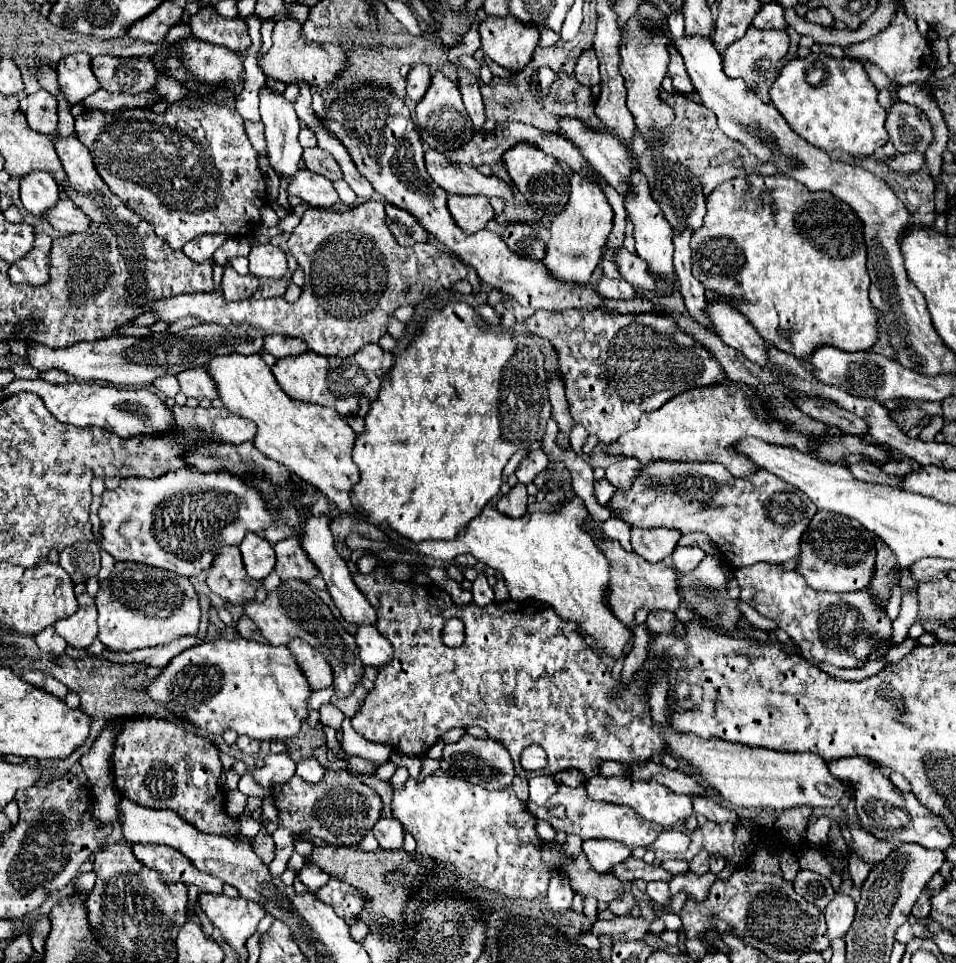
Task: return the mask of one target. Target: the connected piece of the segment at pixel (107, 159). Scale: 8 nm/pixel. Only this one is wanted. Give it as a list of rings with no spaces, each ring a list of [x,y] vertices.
[[[219,87],[207,95],[199,95],[199,93],[189,93],[183,101],[169,105],[163,113],[155,113],[151,109],[129,109],[129,111],[121,111],[121,113],[81,113],[75,117],[75,133],[81,139],[81,143],[91,151],[91,157],[95,161],[95,169],[101,175],[101,179],[109,185],[109,189],[139,217],[143,217],[145,221],[149,221],[155,227],[155,235],[163,237],[173,249],[183,249],[183,245],[199,235],[205,233],[225,233],[231,237],[245,237],[249,235],[255,225],[261,221],[259,217],[259,209],[263,207],[263,203],[269,201],[267,191],[265,191],[265,179],[257,167],[257,151],[253,149],[251,141],[247,139],[245,127],[243,127],[243,119],[241,115],[235,111],[235,99],[233,93],[227,87]]]

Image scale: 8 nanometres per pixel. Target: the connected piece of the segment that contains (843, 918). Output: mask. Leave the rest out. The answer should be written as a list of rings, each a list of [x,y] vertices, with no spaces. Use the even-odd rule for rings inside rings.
[[[837,893],[835,899],[825,909],[829,939],[845,937],[845,933],[849,931],[849,927],[853,923],[853,915],[855,915],[855,903],[853,903],[853,899],[849,895]]]

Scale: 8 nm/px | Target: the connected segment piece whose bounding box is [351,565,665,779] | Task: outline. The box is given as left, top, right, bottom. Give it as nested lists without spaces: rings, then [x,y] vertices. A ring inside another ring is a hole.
[[[381,565],[381,569],[379,569],[377,573],[373,573],[373,575],[355,573],[355,575],[353,575],[353,581],[355,581],[355,585],[359,587],[359,591],[367,597],[367,601],[373,605],[373,609],[377,611],[377,629],[379,629],[379,633],[383,633],[383,635],[391,641],[391,647],[393,647],[391,665],[383,665],[383,669],[379,669],[377,679],[375,679],[375,687],[367,693],[367,697],[365,697],[365,701],[363,701],[363,705],[361,705],[361,709],[359,709],[359,711],[355,713],[355,717],[351,719],[353,729],[355,729],[357,733],[361,733],[365,739],[369,739],[369,741],[373,741],[373,743],[391,745],[397,753],[403,753],[403,755],[407,755],[407,757],[421,757],[421,755],[425,755],[425,753],[437,743],[437,739],[439,739],[443,733],[447,733],[449,729],[453,729],[453,727],[477,725],[477,727],[483,727],[483,729],[489,733],[489,737],[493,737],[495,741],[499,741],[501,745],[507,747],[507,751],[511,753],[511,759],[513,759],[513,763],[515,763],[515,771],[517,771],[517,775],[523,777],[523,779],[529,779],[529,777],[535,777],[535,775],[555,775],[555,773],[559,773],[559,771],[563,771],[563,769],[579,769],[579,771],[585,773],[585,777],[593,777],[593,775],[597,775],[597,769],[599,769],[599,761],[601,761],[601,759],[615,759],[615,761],[619,761],[619,763],[633,763],[633,761],[645,761],[645,759],[649,759],[653,753],[661,753],[661,751],[663,751],[665,741],[663,741],[663,737],[661,737],[661,733],[659,733],[659,727],[651,721],[649,709],[647,709],[647,705],[645,705],[645,689],[643,689],[643,683],[645,683],[645,677],[647,677],[647,675],[643,675],[643,673],[645,673],[649,667],[653,667],[651,661],[645,663],[643,669],[635,673],[633,683],[631,683],[629,687],[623,687],[621,681],[615,681],[615,679],[611,677],[611,671],[609,671],[609,669],[599,661],[599,657],[587,647],[587,643],[583,641],[583,637],[581,637],[581,633],[579,633],[579,627],[577,627],[575,623],[569,623],[569,621],[563,621],[561,617],[557,617],[557,613],[555,613],[551,607],[537,607],[537,605],[531,605],[531,603],[527,605],[525,601],[511,601],[511,599],[509,599],[509,601],[503,601],[503,603],[493,601],[493,603],[487,605],[487,607],[477,607],[475,603],[469,603],[469,605],[465,605],[465,607],[459,607],[459,605],[455,605],[455,603],[451,601],[451,595],[449,595],[445,589],[437,587],[437,585],[411,585],[411,583],[403,583],[403,581],[393,581],[393,579],[389,579],[389,577],[385,575],[383,565]],[[451,617],[459,617],[459,619],[463,619],[463,623],[465,623],[465,641],[463,641],[463,645],[459,645],[459,647],[455,647],[455,649],[453,649],[453,647],[447,647],[447,645],[443,643],[443,635],[441,635],[445,621],[451,619]],[[529,745],[541,745],[541,747],[545,749],[545,753],[547,753],[549,763],[547,763],[543,769],[539,769],[539,771],[525,771],[525,769],[521,767],[521,763],[519,763],[521,751],[523,751],[525,747],[529,747]]]

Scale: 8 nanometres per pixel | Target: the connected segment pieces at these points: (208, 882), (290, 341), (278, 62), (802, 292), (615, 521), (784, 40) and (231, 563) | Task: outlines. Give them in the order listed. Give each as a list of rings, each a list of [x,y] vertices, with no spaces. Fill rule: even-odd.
[[[133,845],[133,853],[135,857],[155,869],[157,873],[161,873],[163,881],[167,883],[185,883],[185,885],[197,885],[199,891],[207,891],[207,893],[223,893],[223,885],[219,879],[201,873],[199,869],[195,869],[195,865],[181,855],[179,851],[171,849],[171,847],[163,847],[163,845]]]
[[[267,335],[263,339],[263,349],[271,353],[275,359],[285,359],[293,355],[301,355],[307,351],[307,345],[299,339],[285,337],[285,335]]]
[[[281,19],[275,23],[273,45],[261,57],[259,67],[265,75],[283,81],[285,85],[309,83],[319,89],[329,89],[329,83],[333,83],[333,79],[347,69],[347,59],[345,53],[333,43],[305,43],[301,37],[301,23],[295,19]]]
[[[745,175],[745,177],[729,179],[729,181],[721,183],[707,197],[707,215],[705,215],[703,225],[693,233],[691,251],[693,251],[693,255],[691,255],[693,277],[697,281],[701,281],[701,285],[707,291],[719,293],[719,297],[729,299],[739,309],[739,313],[743,313],[747,317],[747,321],[751,321],[751,325],[755,327],[759,337],[763,337],[763,341],[767,341],[775,349],[781,349],[781,351],[795,355],[799,359],[807,359],[811,353],[815,353],[815,349],[819,349],[819,345],[831,345],[831,347],[841,349],[841,351],[867,351],[877,341],[877,311],[867,297],[869,275],[867,275],[867,267],[865,267],[867,257],[865,257],[861,221],[857,219],[857,215],[853,213],[853,209],[849,205],[845,205],[843,201],[837,201],[837,197],[833,197],[827,191],[811,193],[803,183],[793,181],[791,177],[783,177],[783,175],[773,175],[773,177]]]
[[[609,517],[609,519],[603,523],[603,535],[605,535],[607,539],[617,539],[617,541],[623,545],[623,549],[631,551],[631,543],[629,543],[631,527],[629,527],[625,521],[621,521],[619,517]]]
[[[747,29],[747,33],[735,41],[735,45],[729,45],[729,49],[723,53],[723,69],[729,77],[741,77],[749,87],[755,87],[763,81],[775,79],[777,65],[785,57],[789,49],[789,33],[779,29]]]
[[[225,545],[207,571],[209,589],[233,605],[245,605],[255,599],[255,591],[261,587],[259,581],[245,573],[241,551],[235,545]]]

